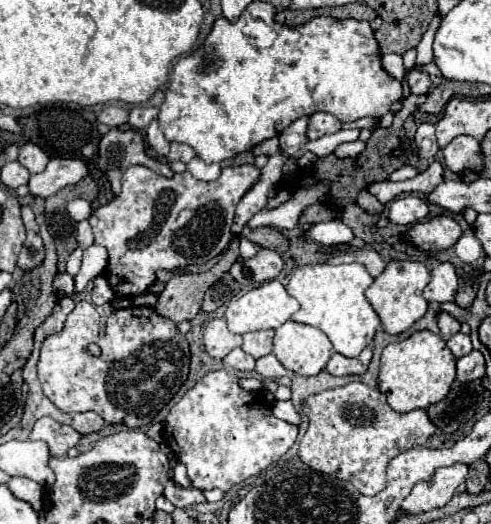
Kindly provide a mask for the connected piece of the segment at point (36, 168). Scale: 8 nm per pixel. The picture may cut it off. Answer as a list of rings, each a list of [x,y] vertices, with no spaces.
[[[25,143],[19,149],[19,159],[17,161],[21,165],[25,165],[31,173],[41,173],[49,163],[49,155],[45,153],[43,147],[39,147],[35,143]]]

